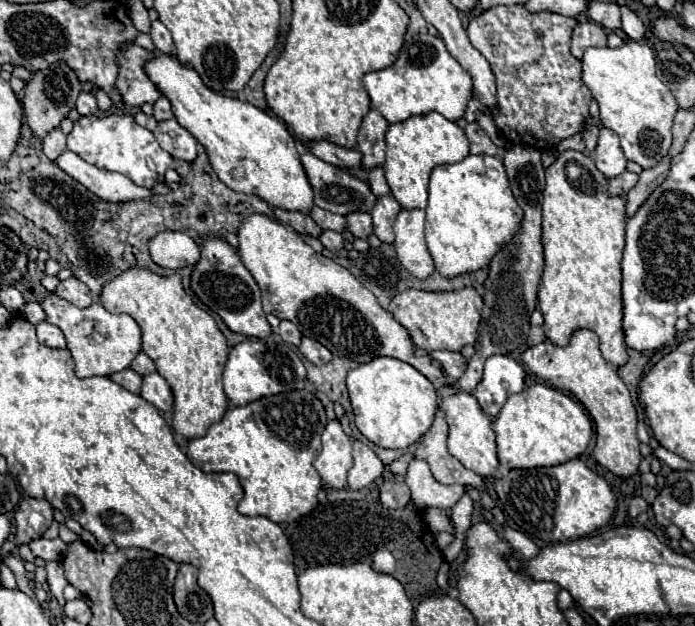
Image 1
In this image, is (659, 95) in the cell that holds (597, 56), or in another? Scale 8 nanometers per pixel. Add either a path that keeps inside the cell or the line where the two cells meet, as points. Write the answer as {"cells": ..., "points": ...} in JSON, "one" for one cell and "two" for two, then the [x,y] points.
{"cells":"one","points":[[628,83]]}

